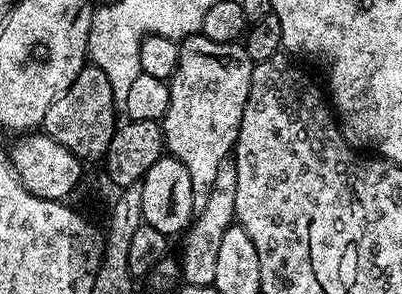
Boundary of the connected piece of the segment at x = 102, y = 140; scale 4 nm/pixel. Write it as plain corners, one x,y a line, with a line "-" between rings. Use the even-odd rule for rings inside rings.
85,64
83,71
70,83
70,87
46,111
43,132
53,137
62,147
66,147
81,162
88,163
103,158
106,147
110,147
110,139
116,133
118,124
118,102
114,99
110,79
96,65

